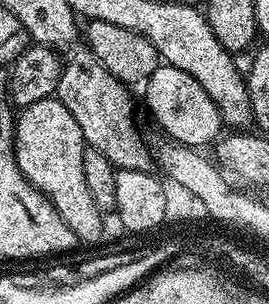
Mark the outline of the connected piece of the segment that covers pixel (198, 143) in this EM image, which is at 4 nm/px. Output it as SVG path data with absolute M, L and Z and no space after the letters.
M159 65L146 80L144 90L151 117L167 131L166 135L174 142L192 148L206 149L210 142L211 146L219 138L224 124L218 107L212 101L212 97L204 91L204 85L200 85L196 77L184 73L184 69Z

